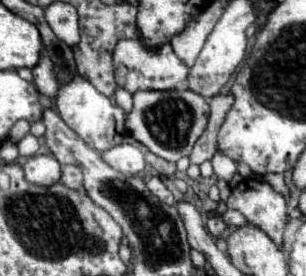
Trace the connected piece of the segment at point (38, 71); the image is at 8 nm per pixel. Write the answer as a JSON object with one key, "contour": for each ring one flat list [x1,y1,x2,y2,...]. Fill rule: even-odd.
{"contour":[[47,52,41,57,39,64,32,69,32,72,39,93,54,98,58,90,58,82,55,78,54,64]]}

